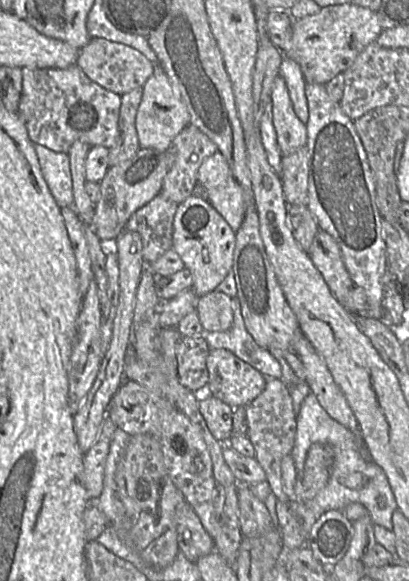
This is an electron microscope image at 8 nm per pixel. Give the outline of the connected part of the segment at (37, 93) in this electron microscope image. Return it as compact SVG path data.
M74 64L65 69L21 68L22 93L18 107L30 140L50 150L68 153L75 141L110 149L118 138L121 96L90 80Z

